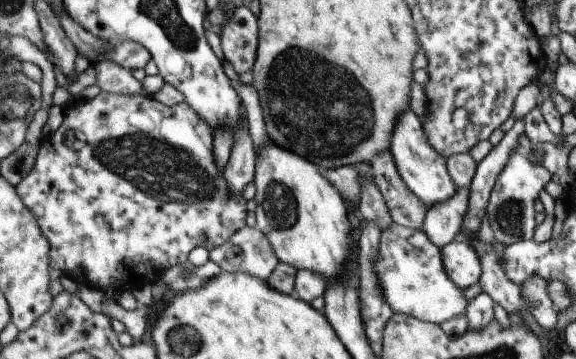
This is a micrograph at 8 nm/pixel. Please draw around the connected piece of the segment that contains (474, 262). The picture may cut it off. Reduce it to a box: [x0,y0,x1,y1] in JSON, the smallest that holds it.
[441,239,483,291]

